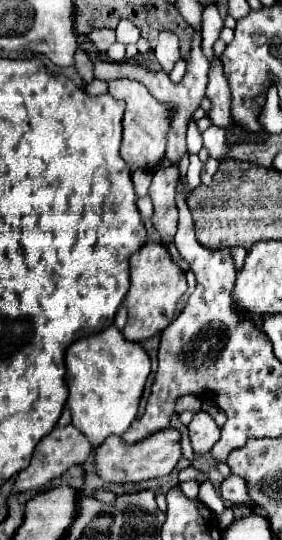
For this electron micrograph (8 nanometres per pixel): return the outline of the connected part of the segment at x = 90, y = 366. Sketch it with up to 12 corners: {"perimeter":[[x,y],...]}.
{"perimeter":[[111,325],[65,355],[91,445],[137,417],[151,359]]}

